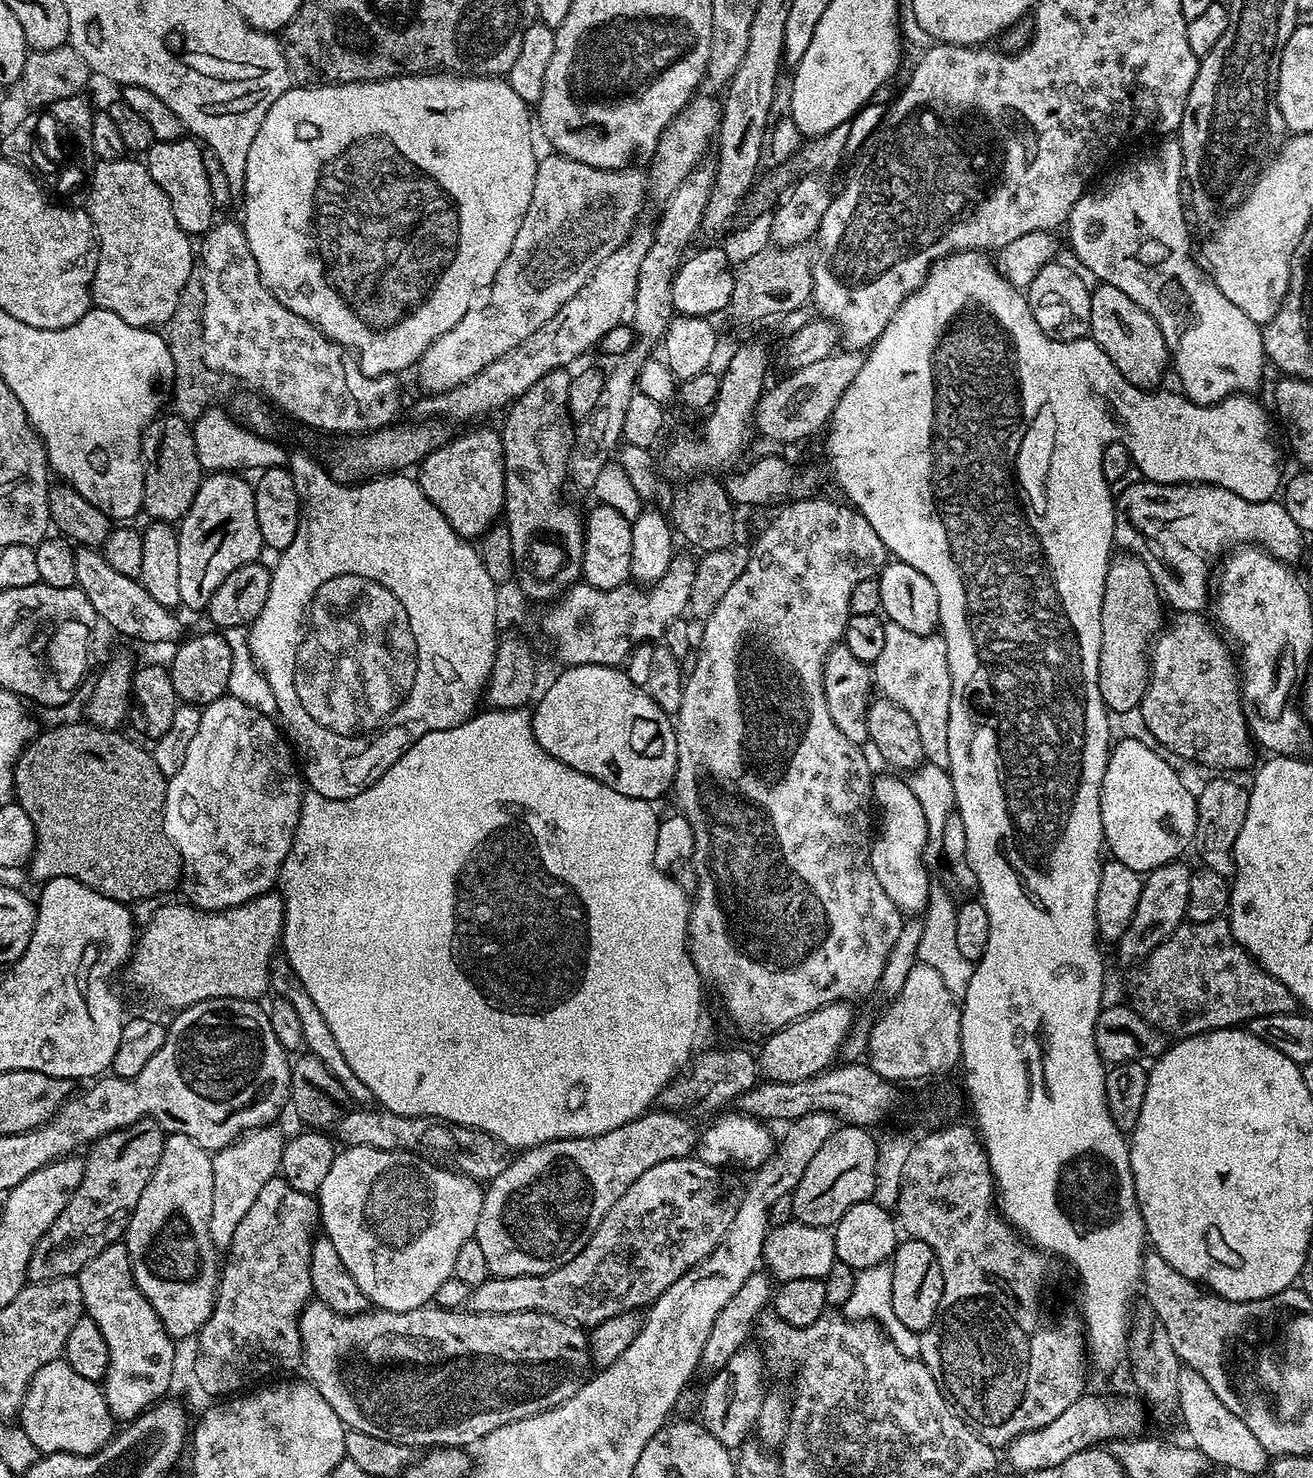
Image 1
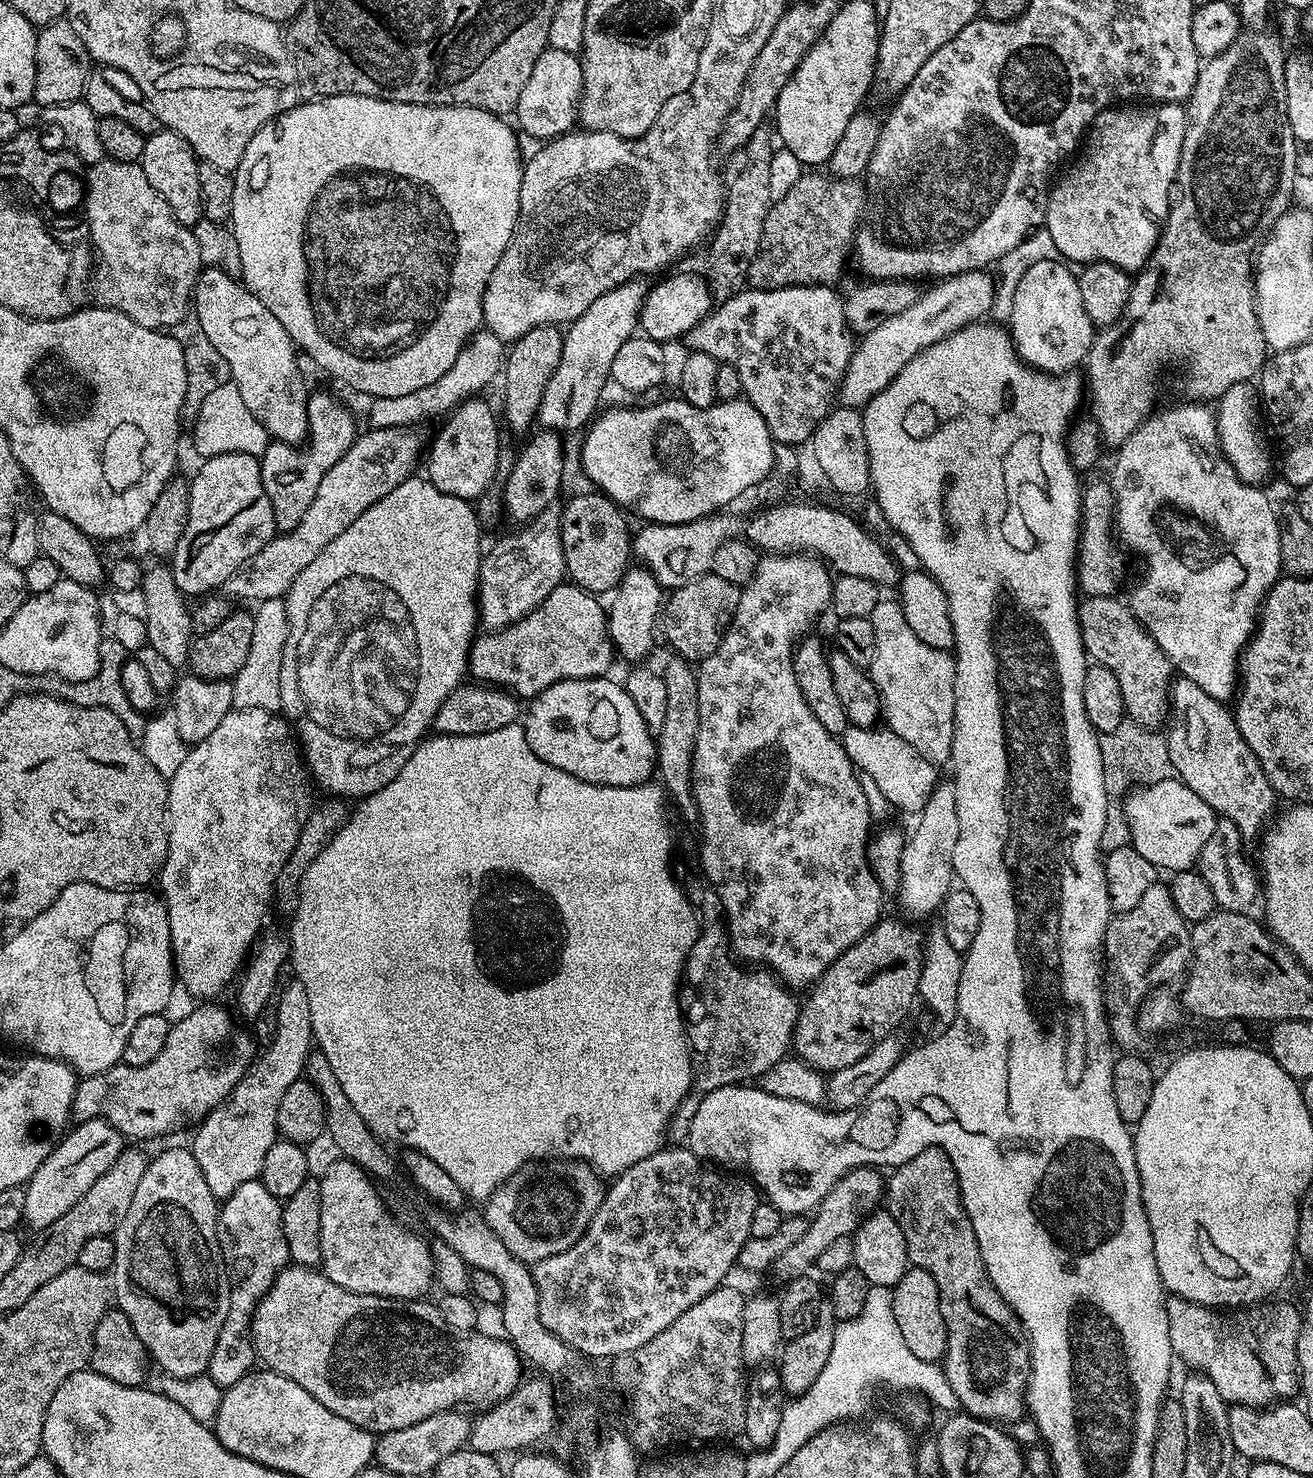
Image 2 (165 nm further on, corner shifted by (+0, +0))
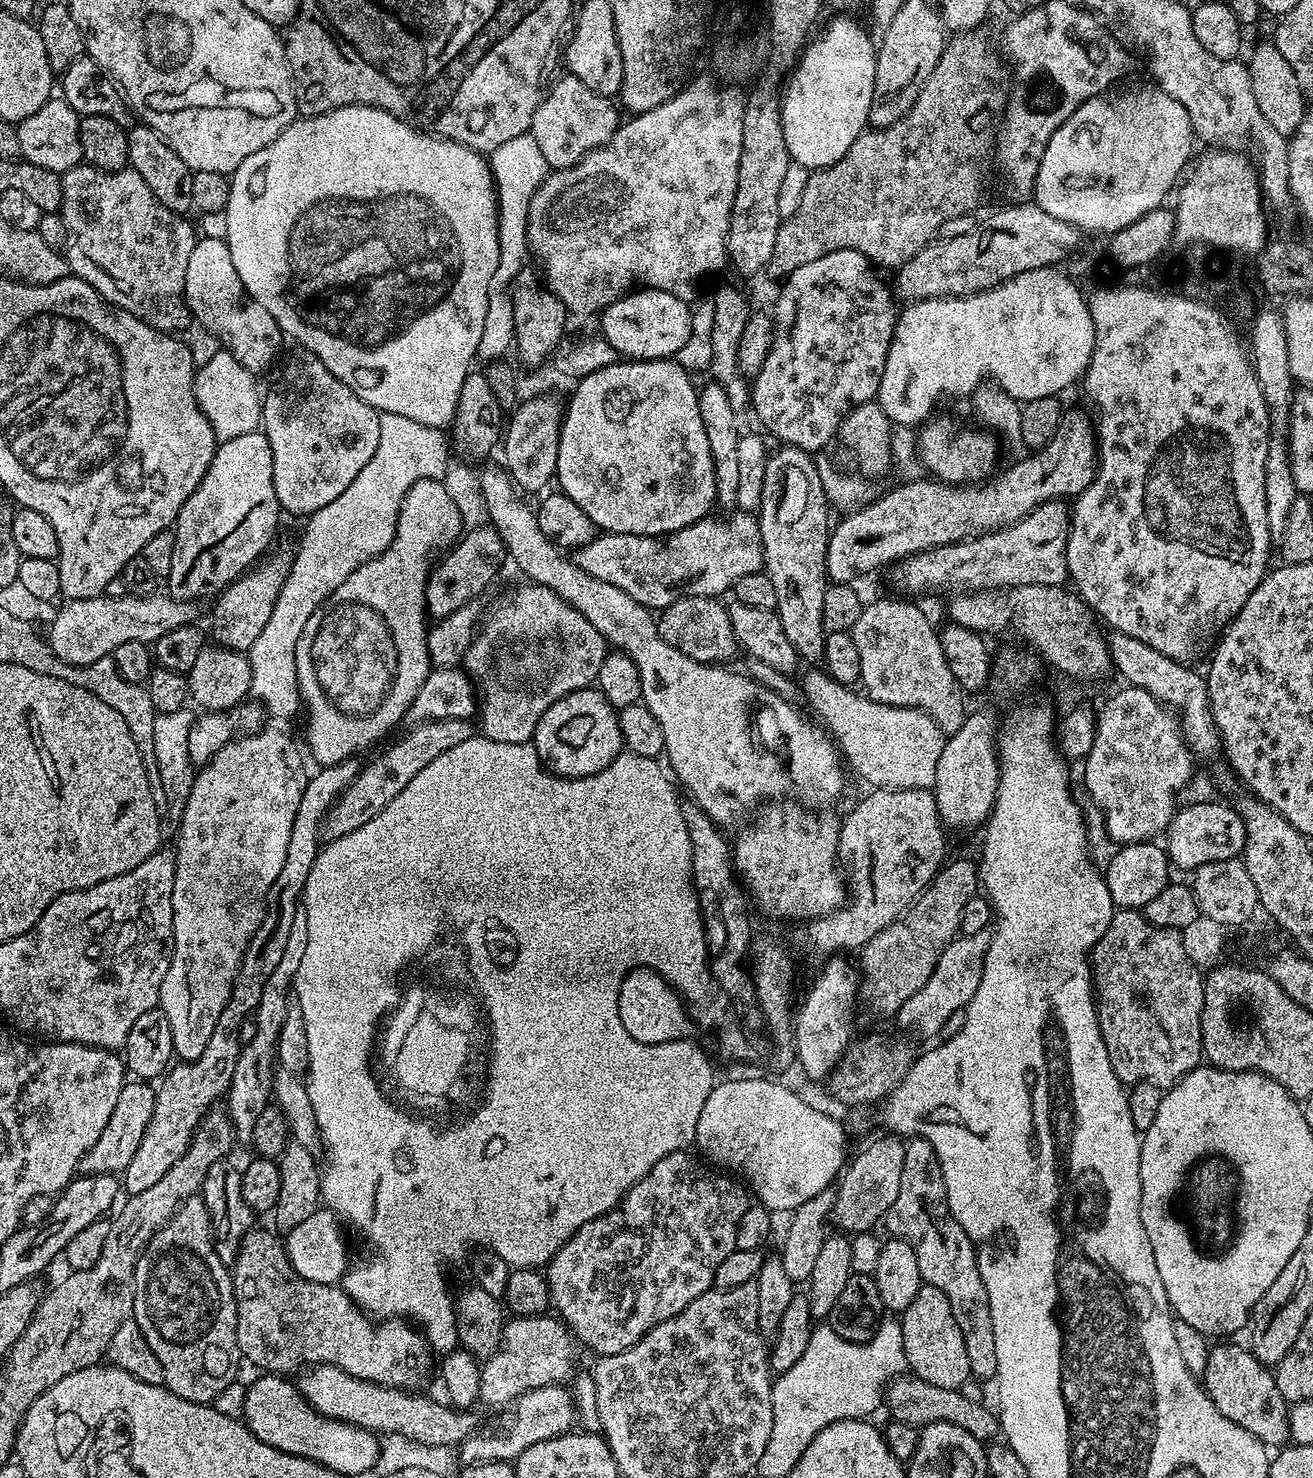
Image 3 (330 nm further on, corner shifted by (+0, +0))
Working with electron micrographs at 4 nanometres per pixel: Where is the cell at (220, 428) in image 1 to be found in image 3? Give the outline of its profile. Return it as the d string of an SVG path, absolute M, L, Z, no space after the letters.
M221 350L211 358L210 362L197 367L194 372L194 394L202 414L210 422L217 441L223 442L230 438L242 438L242 434L257 431L262 424L262 392L256 389L257 377L238 362L227 350Z

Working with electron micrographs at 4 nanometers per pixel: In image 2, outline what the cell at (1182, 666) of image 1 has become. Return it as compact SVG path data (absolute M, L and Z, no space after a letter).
M1089 596L1081 599L1080 633L1089 661L1109 668L1122 686L1122 702L1127 719L1141 728L1156 730L1170 716L1170 689L1174 679L1172 663L1138 622L1127 603L1116 596Z

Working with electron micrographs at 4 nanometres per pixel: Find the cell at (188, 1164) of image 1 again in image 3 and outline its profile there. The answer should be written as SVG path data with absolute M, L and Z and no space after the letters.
M203 1195L182 1200L176 1213L144 1245L136 1269L132 1271L130 1316L138 1322L142 1338L146 1338L158 1362L162 1362L163 1387L178 1394L178 1398L211 1405L216 1396L237 1379L236 1367L242 1364L242 1357L236 1333L236 1296L232 1292L229 1269L220 1261L214 1243L212 1216L206 1210Z

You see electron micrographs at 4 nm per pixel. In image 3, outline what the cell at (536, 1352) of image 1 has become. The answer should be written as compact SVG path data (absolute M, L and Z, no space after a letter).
M275 1231L272 1232L247 1232L230 1268L232 1292L236 1296L236 1333L241 1357L260 1368L256 1370L268 1374L296 1374L302 1366L330 1364L353 1380L365 1380L385 1388L408 1386L412 1380L412 1364L424 1364L428 1360L430 1345L427 1339L411 1323L400 1318L377 1323L375 1328L372 1325L375 1323L348 1297L343 1287L302 1278L288 1260L284 1240Z

